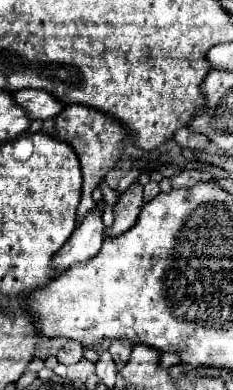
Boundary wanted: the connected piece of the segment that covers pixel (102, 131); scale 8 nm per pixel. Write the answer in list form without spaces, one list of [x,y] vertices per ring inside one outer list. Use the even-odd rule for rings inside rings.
[[[66,106],[54,120],[54,128],[56,128],[56,138],[62,142],[68,142],[72,146],[72,150],[76,152],[80,166],[82,166],[82,176],[84,176],[84,188],[82,188],[82,200],[78,206],[78,220],[94,206],[92,200],[92,190],[96,188],[96,184],[102,182],[102,178],[106,176],[106,172],[110,168],[114,168],[114,164],[118,162],[120,156],[120,146],[122,140],[126,138],[126,130],[114,122],[114,118],[104,116],[98,110],[92,110],[88,106]]]

